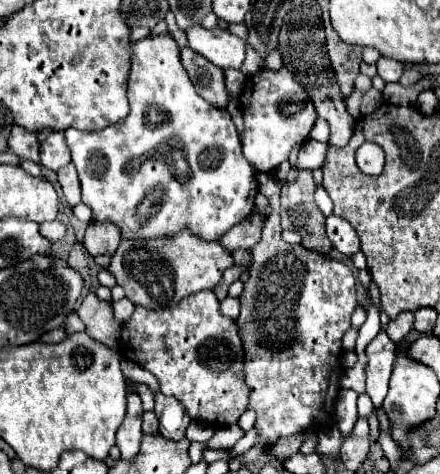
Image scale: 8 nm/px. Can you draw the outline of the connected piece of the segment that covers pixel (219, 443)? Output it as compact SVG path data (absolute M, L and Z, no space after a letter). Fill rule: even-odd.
M232 425L232 427L216 427L212 439L208 439L206 445L208 445L210 449L216 449L216 451L226 451L226 449L230 449L242 435L244 435L244 431L242 431L238 425Z

